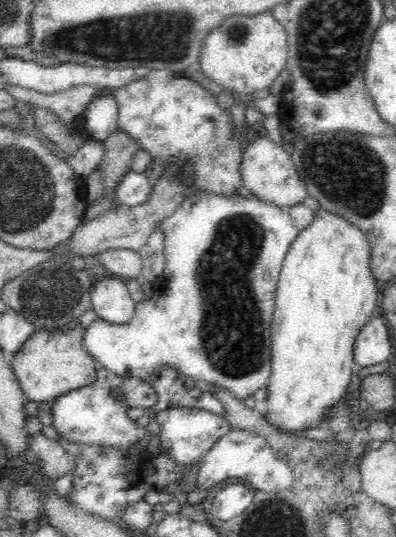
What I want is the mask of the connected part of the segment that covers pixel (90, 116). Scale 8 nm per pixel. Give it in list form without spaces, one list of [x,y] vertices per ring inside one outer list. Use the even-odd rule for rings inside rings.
[[[115,96],[91,100],[86,105],[84,123],[91,139],[103,141],[109,138],[118,127],[118,103]]]

